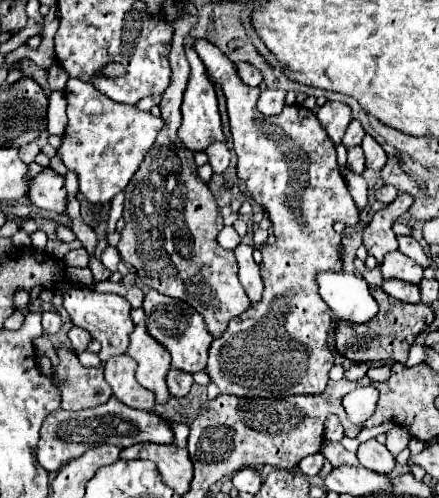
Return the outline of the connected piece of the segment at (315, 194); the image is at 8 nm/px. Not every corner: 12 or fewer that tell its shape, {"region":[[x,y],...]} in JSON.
{"region":[[208,41],[240,191],[266,209],[262,301],[206,371],[238,397],[322,393],[342,269],[358,209],[310,109],[262,117]]}

